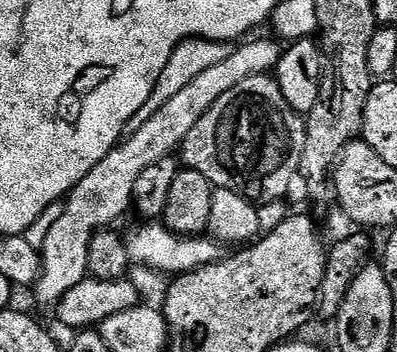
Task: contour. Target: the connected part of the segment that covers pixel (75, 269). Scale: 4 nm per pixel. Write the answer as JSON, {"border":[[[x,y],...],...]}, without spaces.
{"border":[[[279,41],[274,42],[248,42],[245,46],[237,45],[227,56],[226,60],[222,60],[218,64],[214,64],[210,68],[206,68],[206,72],[198,72],[198,76],[194,76],[189,82],[174,96],[164,98],[161,106],[133,132],[129,133],[119,144],[112,147],[112,151],[102,159],[95,168],[87,174],[77,186],[72,187],[63,199],[62,207],[64,211],[53,220],[48,226],[48,231],[44,234],[44,243],[38,246],[38,277],[34,283],[34,291],[42,301],[48,304],[54,304],[57,299],[63,296],[70,288],[74,288],[74,284],[78,284],[88,274],[88,244],[92,239],[92,235],[101,228],[108,228],[113,225],[112,221],[123,212],[124,208],[132,202],[132,189],[134,188],[134,180],[138,180],[138,176],[146,168],[163,162],[169,157],[168,153],[175,151],[177,147],[183,143],[184,138],[190,132],[190,128],[194,128],[194,124],[199,120],[208,109],[213,106],[222,96],[222,92],[226,92],[230,88],[234,88],[234,84],[238,84],[242,80],[246,80],[255,74],[268,74],[275,71],[278,60],[282,53],[282,46]]]}

